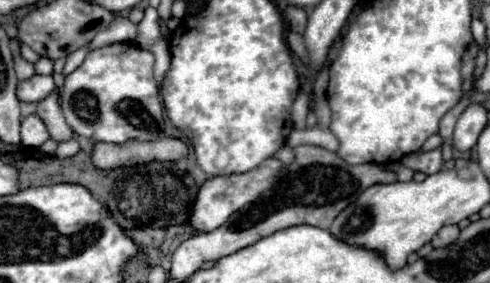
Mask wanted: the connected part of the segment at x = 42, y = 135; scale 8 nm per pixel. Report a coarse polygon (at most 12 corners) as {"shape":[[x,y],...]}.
{"shape":[[30,114],[22,122],[22,144],[40,148],[48,140],[44,122]]}

